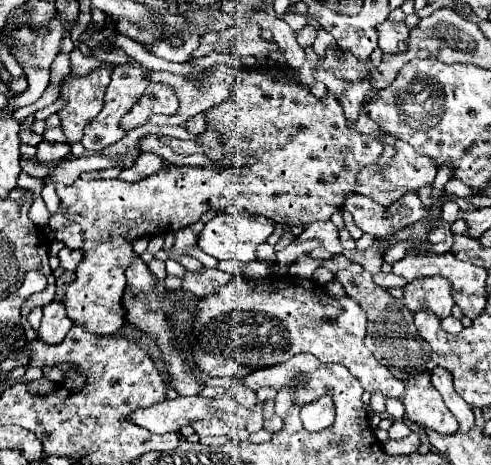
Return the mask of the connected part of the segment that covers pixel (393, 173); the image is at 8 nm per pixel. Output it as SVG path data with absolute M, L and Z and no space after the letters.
M397 140L397 156L393 162L383 170L387 180L387 190L401 190L401 192L417 192L425 184L431 184L437 174L437 164L433 158L425 158L417 154L413 146L407 142Z

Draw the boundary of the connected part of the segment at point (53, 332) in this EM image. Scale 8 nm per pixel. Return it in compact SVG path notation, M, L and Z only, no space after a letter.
M49 302L43 306L43 318L39 326L39 338L45 342L61 342L67 332L71 330L73 322L69 322L69 316L65 314L63 302Z

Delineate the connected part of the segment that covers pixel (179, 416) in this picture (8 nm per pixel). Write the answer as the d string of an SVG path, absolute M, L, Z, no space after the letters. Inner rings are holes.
M179 396L175 400L165 400L151 408L143 408L131 414L131 422L155 432L167 434L177 432L181 426L217 416L217 408L211 406L211 398L205 396ZM201 404L201 412L197 406Z

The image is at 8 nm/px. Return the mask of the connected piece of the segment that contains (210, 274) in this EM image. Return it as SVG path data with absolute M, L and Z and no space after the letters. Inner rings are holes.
M203 268L201 274L191 274L187 272L183 276L183 288L193 292L195 296L209 296L215 294L221 286L225 286L227 282L231 282L231 274L221 272L221 270L207 270ZM193 288L193 290L191 290Z

